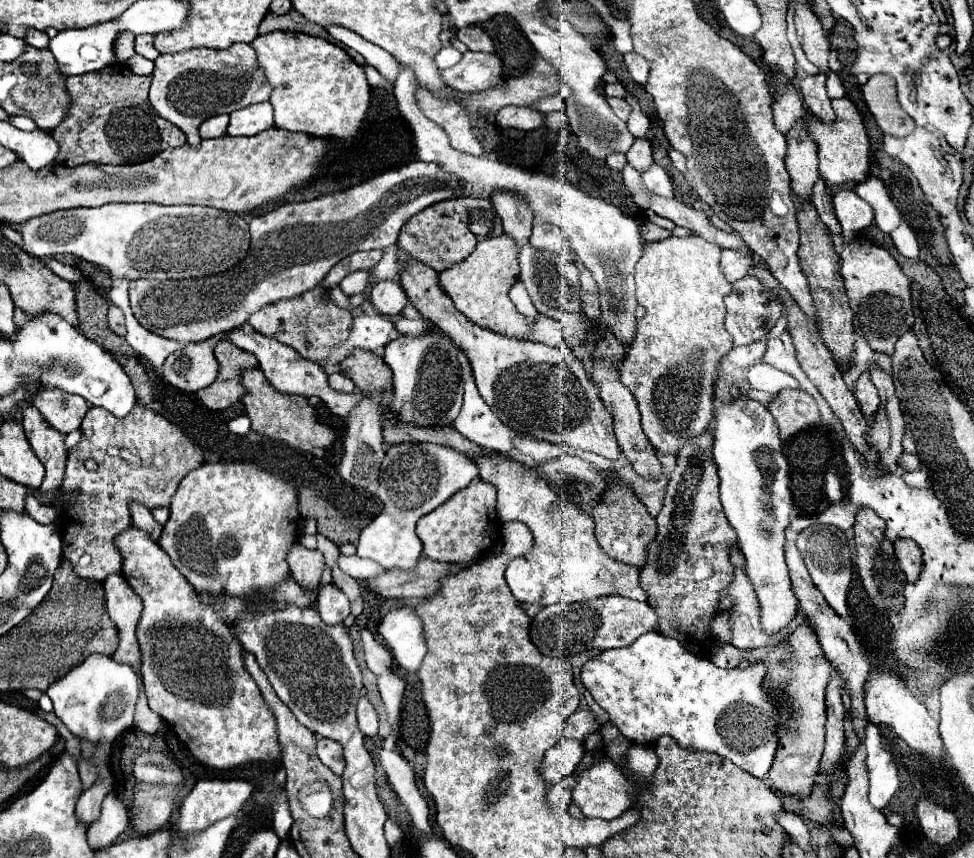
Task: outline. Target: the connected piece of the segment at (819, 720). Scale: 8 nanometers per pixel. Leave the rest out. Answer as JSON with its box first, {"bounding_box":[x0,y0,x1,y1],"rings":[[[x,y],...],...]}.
{"bounding_box":[710,619,832,799],"rings":[[[808,619],[790,633],[788,649],[784,647],[764,647],[742,651],[730,643],[718,643],[710,649],[710,661],[720,668],[731,669],[739,665],[744,657],[754,661],[764,661],[768,665],[768,685],[770,695],[780,711],[780,747],[776,751],[774,765],[768,773],[774,791],[784,791],[786,795],[804,799],[812,793],[818,777],[818,765],[825,743],[826,683],[831,677],[832,665],[826,659],[816,631]]]}

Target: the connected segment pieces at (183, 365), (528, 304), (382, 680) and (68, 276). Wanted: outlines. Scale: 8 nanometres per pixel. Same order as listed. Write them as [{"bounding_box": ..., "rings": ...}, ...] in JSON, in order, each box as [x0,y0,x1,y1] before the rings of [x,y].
[{"bounding_box":[162,337,220,393],"rings":[[[220,337],[186,343],[172,353],[162,365],[162,377],[176,389],[194,393],[214,383],[218,377],[218,361],[214,357],[214,345]]]},{"bounding_box":[510,281,538,325],"rings":[[[520,281],[514,283],[514,287],[512,287],[512,291],[510,291],[510,299],[512,299],[512,303],[516,305],[518,313],[522,313],[522,315],[526,317],[526,323],[528,323],[528,325],[534,325],[536,319],[538,319],[538,311],[536,311],[536,307],[532,305],[532,301],[530,301],[530,297],[528,297],[528,293],[526,293],[526,289],[522,287]]]},{"bounding_box":[378,671,406,749],"rings":[[[386,671],[378,677],[378,687],[380,687],[382,701],[386,705],[388,723],[392,727],[392,733],[384,739],[384,747],[394,749],[396,739],[398,739],[398,729],[400,729],[400,709],[402,709],[402,697],[404,697],[406,683],[398,675],[394,675],[392,671]]]},{"bounding_box":[34,257,82,282],"rings":[[[34,257],[34,259],[38,259],[42,261],[48,268],[50,268],[56,275],[62,277],[63,279],[73,282],[78,282],[82,279],[82,274],[80,270],[67,266],[63,263],[56,261],[54,258],[50,257]]]}]

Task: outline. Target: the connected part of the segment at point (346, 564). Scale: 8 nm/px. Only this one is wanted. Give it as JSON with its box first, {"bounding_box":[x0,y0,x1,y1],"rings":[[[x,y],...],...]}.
{"bounding_box":[338,555,384,581],"rings":[[[340,555],[340,557],[338,557],[338,567],[340,567],[346,575],[350,575],[350,577],[354,577],[354,579],[358,579],[358,581],[370,579],[370,577],[376,577],[376,575],[384,573],[384,569],[382,569],[380,565],[376,565],[374,561],[368,561],[368,559],[360,559],[358,555],[352,555],[352,557]]]}

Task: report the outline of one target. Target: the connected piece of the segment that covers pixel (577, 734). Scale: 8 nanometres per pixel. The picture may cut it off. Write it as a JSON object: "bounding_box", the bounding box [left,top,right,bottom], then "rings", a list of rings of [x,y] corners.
{"bounding_box":[564,709,602,741],"rings":[[[578,709],[576,713],[572,713],[572,715],[566,719],[564,737],[584,741],[590,733],[600,733],[600,729],[602,729],[602,723],[596,719],[596,715],[594,715],[592,711],[588,711],[588,709]]]}

